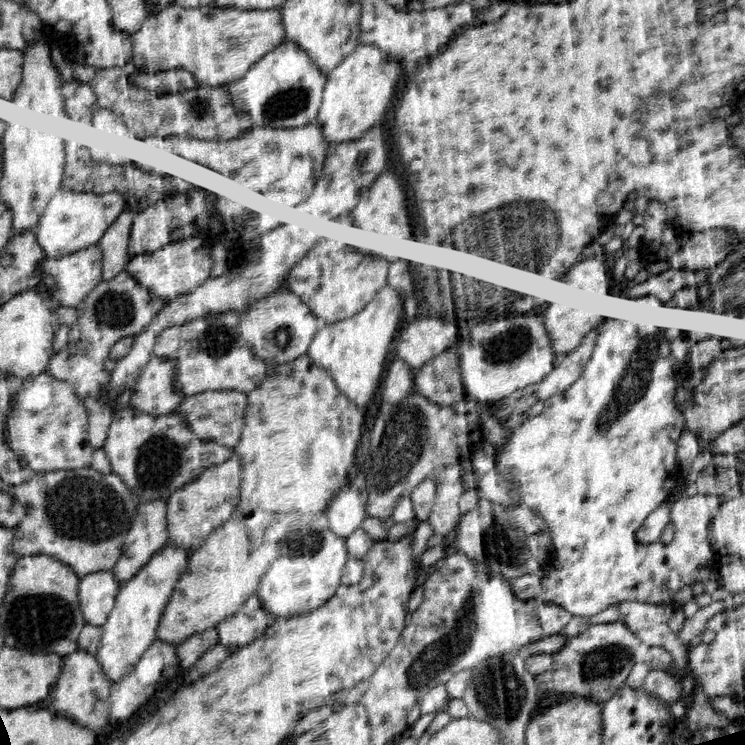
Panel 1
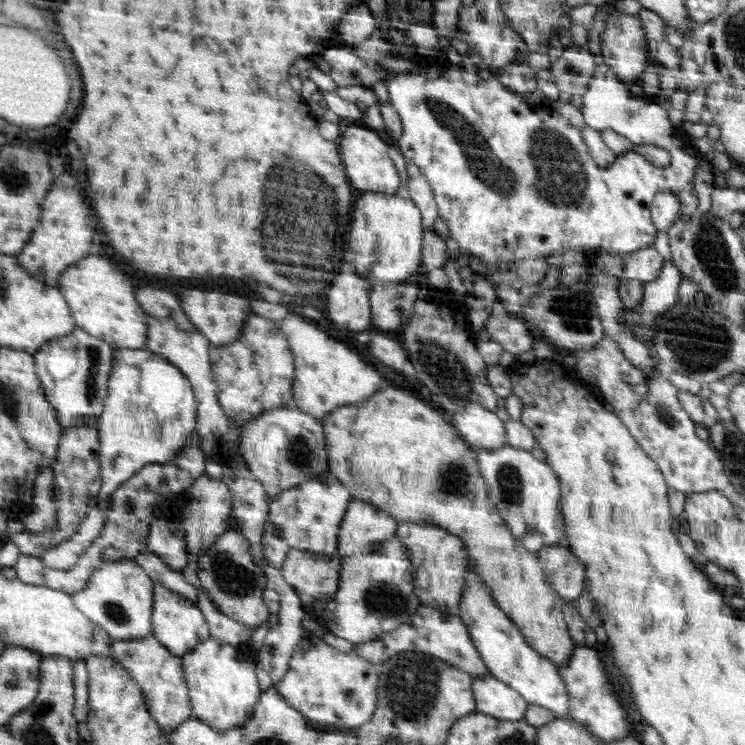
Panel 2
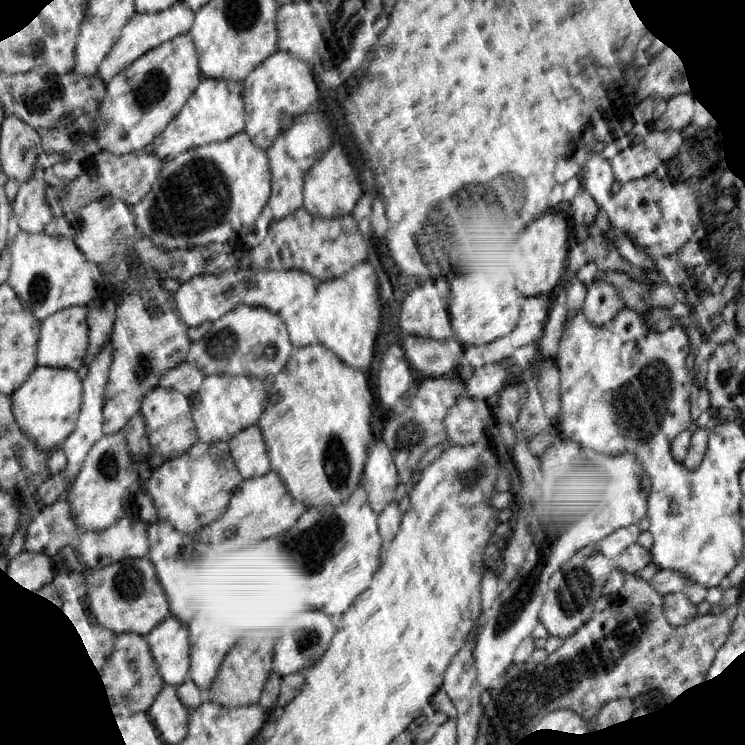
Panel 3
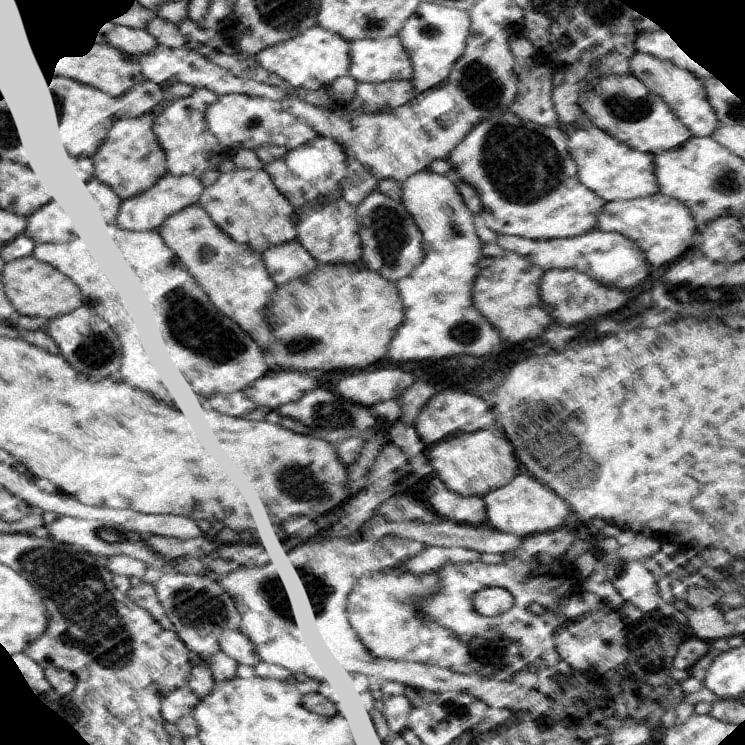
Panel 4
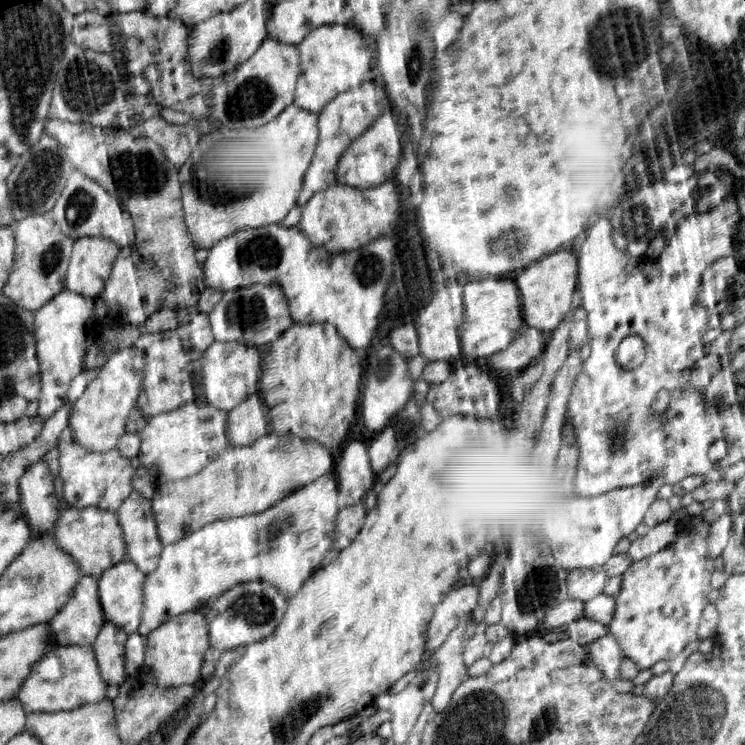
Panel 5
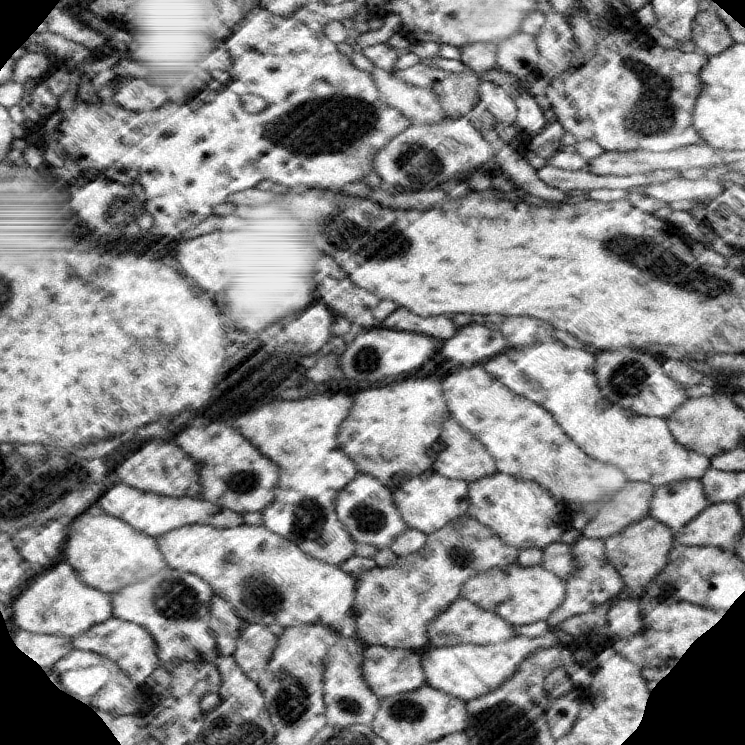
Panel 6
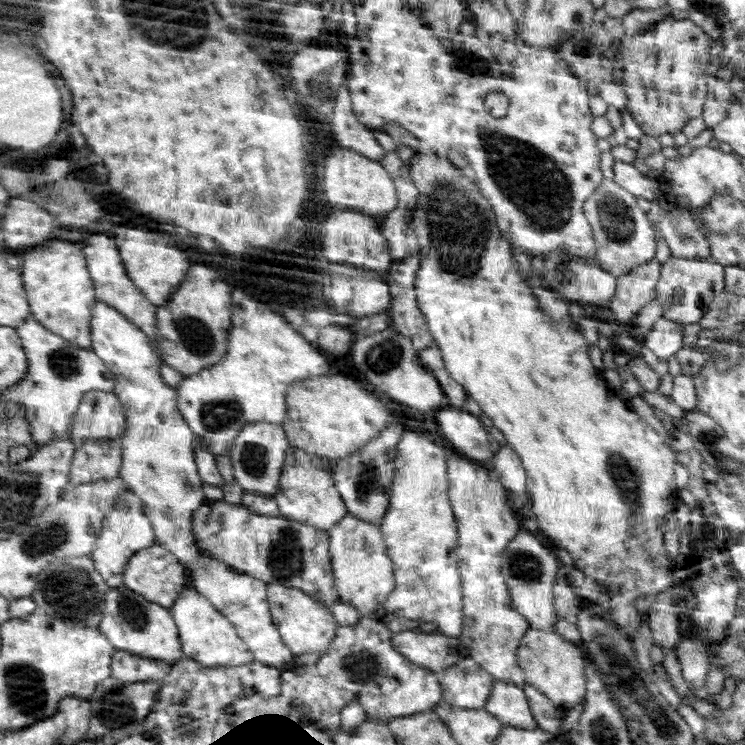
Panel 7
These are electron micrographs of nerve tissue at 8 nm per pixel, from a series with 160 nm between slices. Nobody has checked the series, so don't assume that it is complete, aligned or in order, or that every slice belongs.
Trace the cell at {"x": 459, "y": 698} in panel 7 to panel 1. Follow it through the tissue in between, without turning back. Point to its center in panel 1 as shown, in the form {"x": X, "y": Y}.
{"x": 96, "y": 595}

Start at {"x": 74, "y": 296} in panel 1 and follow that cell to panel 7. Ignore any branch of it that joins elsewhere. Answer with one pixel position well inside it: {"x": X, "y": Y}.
{"x": 156, "y": 573}

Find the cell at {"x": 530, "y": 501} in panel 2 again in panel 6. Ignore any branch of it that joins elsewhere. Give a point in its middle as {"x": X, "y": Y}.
{"x": 642, "y": 448}

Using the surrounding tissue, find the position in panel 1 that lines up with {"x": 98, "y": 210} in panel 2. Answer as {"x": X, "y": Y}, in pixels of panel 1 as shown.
{"x": 447, "y": 54}

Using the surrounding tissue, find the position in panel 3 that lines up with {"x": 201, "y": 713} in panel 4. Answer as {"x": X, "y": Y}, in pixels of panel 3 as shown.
{"x": 681, "y": 587}

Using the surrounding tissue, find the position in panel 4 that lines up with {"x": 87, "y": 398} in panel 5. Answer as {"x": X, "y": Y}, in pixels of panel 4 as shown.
{"x": 265, "y": 107}

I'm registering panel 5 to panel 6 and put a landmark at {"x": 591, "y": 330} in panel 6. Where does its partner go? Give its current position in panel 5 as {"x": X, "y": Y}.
{"x": 313, "y": 587}

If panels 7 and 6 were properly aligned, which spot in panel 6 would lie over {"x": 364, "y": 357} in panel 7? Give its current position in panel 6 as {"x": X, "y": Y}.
{"x": 355, "y": 369}

